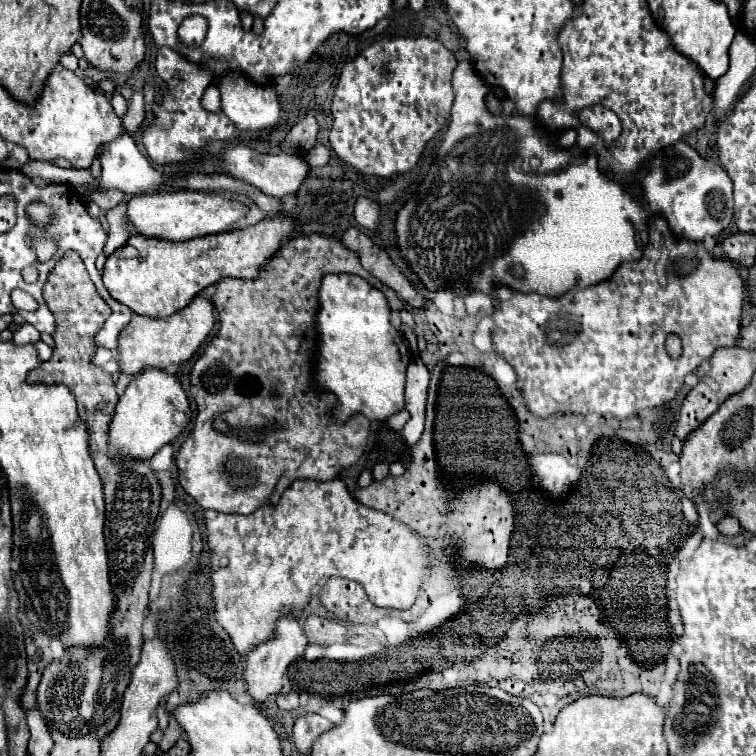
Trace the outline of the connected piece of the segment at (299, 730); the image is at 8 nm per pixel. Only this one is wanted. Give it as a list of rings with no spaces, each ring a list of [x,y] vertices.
[[[306,713],[302,717],[296,719],[294,723],[294,733],[292,733],[292,741],[296,745],[296,749],[304,755],[310,755],[312,743],[316,741],[318,735],[322,735],[324,731],[328,731],[332,727],[332,723],[328,719],[324,719],[318,713]]]

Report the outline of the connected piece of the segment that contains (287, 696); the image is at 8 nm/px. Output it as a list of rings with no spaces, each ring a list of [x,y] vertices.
[[[284,691],[278,695],[276,703],[280,709],[288,709],[288,711],[298,709],[298,693],[296,691]]]

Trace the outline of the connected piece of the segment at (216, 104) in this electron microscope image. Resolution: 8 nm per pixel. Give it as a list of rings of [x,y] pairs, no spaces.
[[[208,85],[202,97],[202,107],[208,111],[220,111],[220,93],[216,85]]]

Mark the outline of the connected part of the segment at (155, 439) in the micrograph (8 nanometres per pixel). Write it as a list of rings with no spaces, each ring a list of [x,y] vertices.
[[[144,369],[126,387],[110,423],[108,455],[112,459],[152,459],[160,447],[172,443],[188,423],[188,397],[178,377],[162,369]]]

